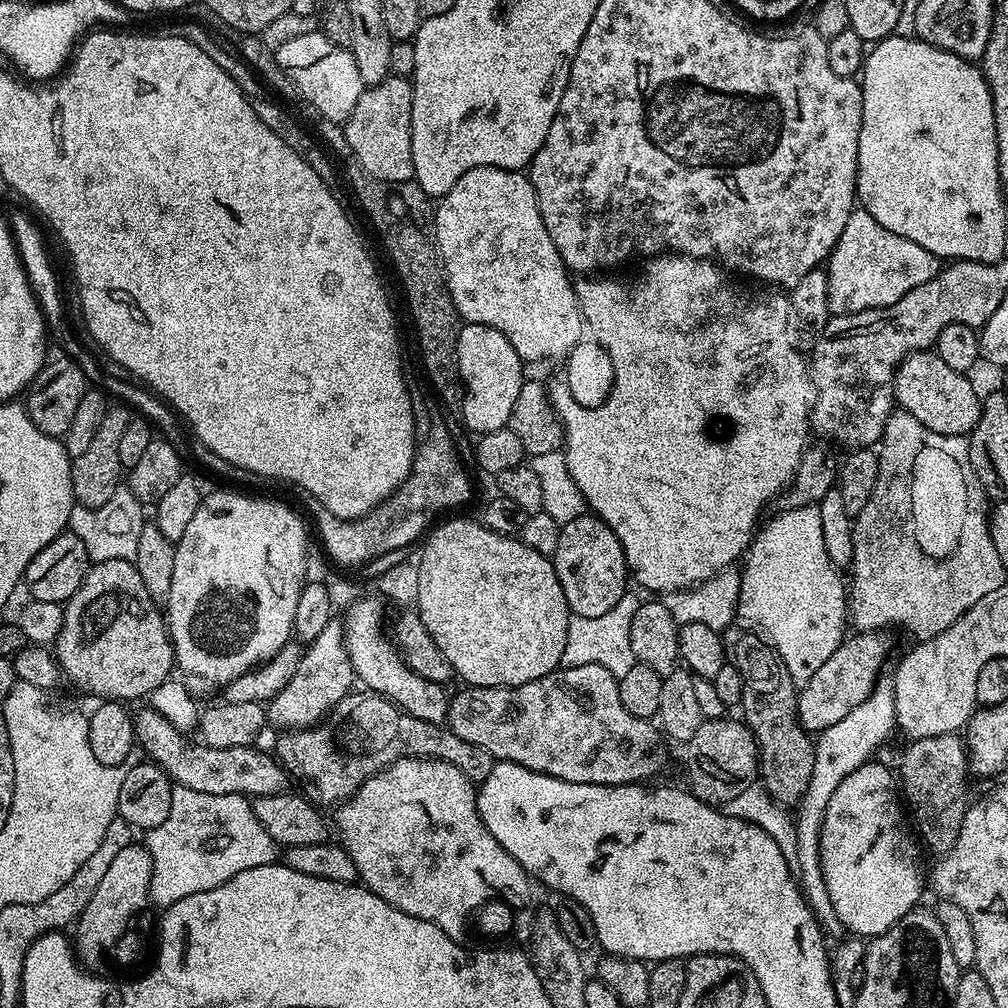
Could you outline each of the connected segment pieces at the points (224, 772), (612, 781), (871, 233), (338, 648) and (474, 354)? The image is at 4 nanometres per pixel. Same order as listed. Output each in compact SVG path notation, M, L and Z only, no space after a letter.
M150 706L134 716L136 744L151 763L159 766L179 787L198 790L198 794L223 796L273 796L289 787L290 777L271 751L263 752L259 746L232 746L229 749L211 748L203 742L191 744L185 733L178 731L162 714Z
M598 663L568 668L562 666L550 674L543 675L542 678L536 678L533 682L523 683L518 687L463 687L462 691L449 699L445 723L452 733L458 735L458 738L472 745L482 746L497 761L526 766L527 769L571 784L622 785L646 782L649 781L648 778L660 773L668 762L668 754L660 744L662 736L659 729L651 721L629 714L622 704L619 681L608 669Z
M857 207L846 218L846 226L834 246L832 255L826 261L828 273L828 310L832 314L849 312L865 312L871 308L885 308L898 298L910 294L914 286L922 286L922 282L930 282L930 278L938 271L937 257L931 256L918 242L910 242L910 238L902 238L902 234L894 234L894 230L886 230L879 222L874 222L865 208Z
M333 618L330 622L326 622L326 627L318 633L318 638L314 638L314 642L303 649L297 673L290 677L285 688L266 704L267 723L280 728L276 730L311 728L313 724L319 724L339 700L343 700L353 691L352 684L354 685L354 673L344 645L344 621L340 618Z
M465 323L458 334L456 371L459 383L464 383L464 424L475 434L509 427L514 401L526 379L525 361L510 346L498 330L481 324Z

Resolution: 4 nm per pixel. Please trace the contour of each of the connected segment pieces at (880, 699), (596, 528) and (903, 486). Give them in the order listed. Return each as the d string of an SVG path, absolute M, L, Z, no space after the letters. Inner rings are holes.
M881 678L877 680L870 698L862 702L862 706L854 706L854 710L850 710L850 714L846 714L842 722L834 722L834 726L819 733L815 741L814 774L810 774L808 789L798 808L800 816L798 815L796 820L798 858L795 867L798 869L798 883L805 897L812 898L816 888L818 892L824 882L824 875L820 873L820 822L830 802L830 794L838 790L842 778L854 774L854 770L869 763L877 755L879 749L892 740L892 731L895 733L897 728L893 681Z
M595 514L580 515L561 527L558 550L555 556L551 557L551 562L556 568L558 582L562 582L562 594L566 594L568 611L573 616L597 618L598 615L606 614L622 598L626 591L624 583L629 583L630 580L628 564L624 561L624 551L614 530L610 530L610 526L606 526Z
M903 410L893 411L886 422L884 434L880 438L878 455L880 457L880 473L878 482L874 482L874 494L862 510L855 513L852 533L854 534L854 554L850 571L850 595L848 610L850 620L857 629L879 633L880 628L905 628L917 641L928 640L932 636L926 630L926 618L936 622L938 618L950 618L950 623L959 618L972 606L993 590L997 590L1006 581L1006 570L1002 566L1002 558L997 558L996 568L984 568L984 572L962 572L962 552L964 546L982 546L982 544L966 544L966 514L970 512L990 512L990 510L968 510L966 496L966 470L972 469L968 442L964 438L953 438L934 434L918 418ZM958 558L958 572L948 570L948 566Z

